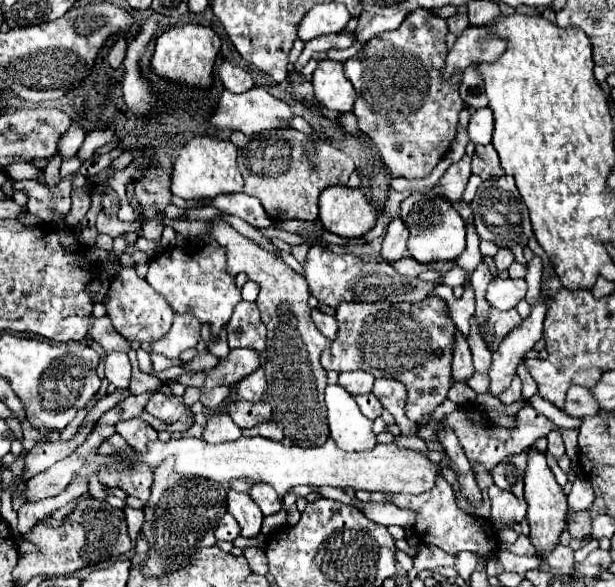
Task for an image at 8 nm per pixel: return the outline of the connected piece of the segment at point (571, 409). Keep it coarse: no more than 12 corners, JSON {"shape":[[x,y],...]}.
{"shape":[[571,386],[563,412],[573,418],[599,412],[591,392]]}

